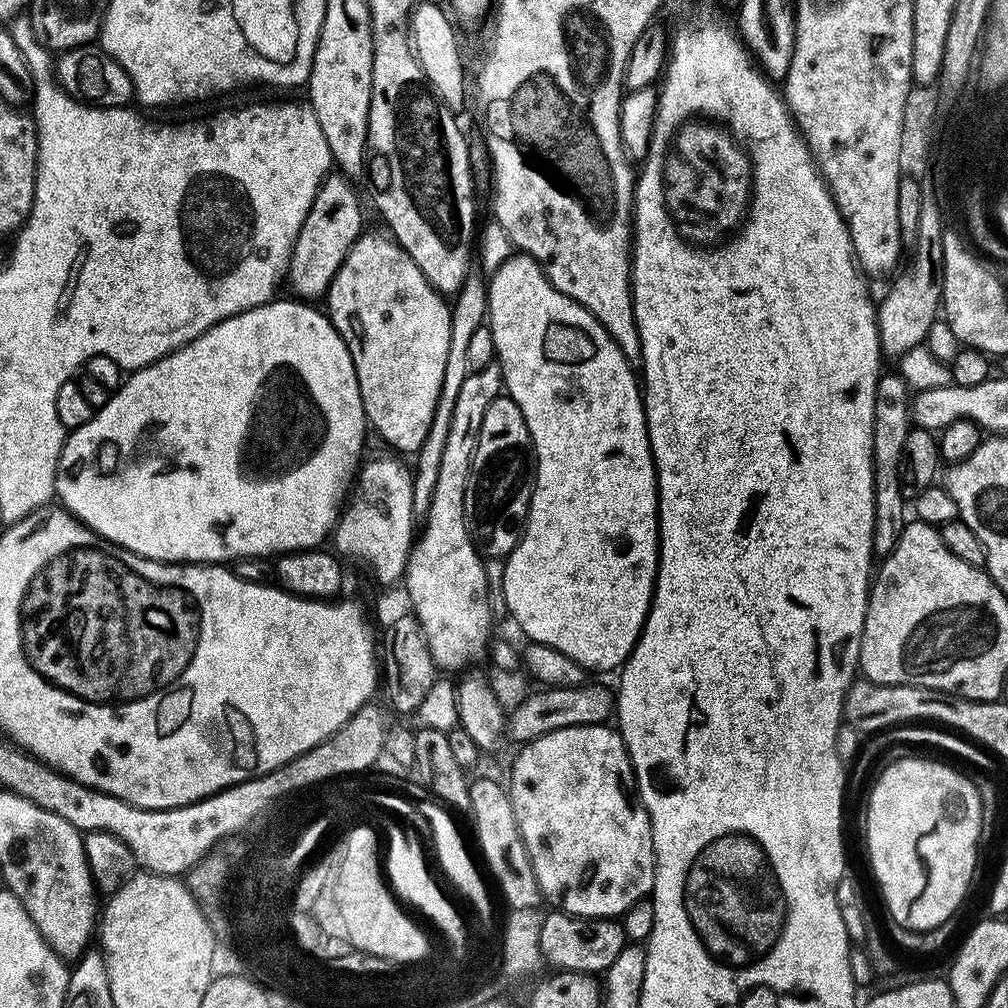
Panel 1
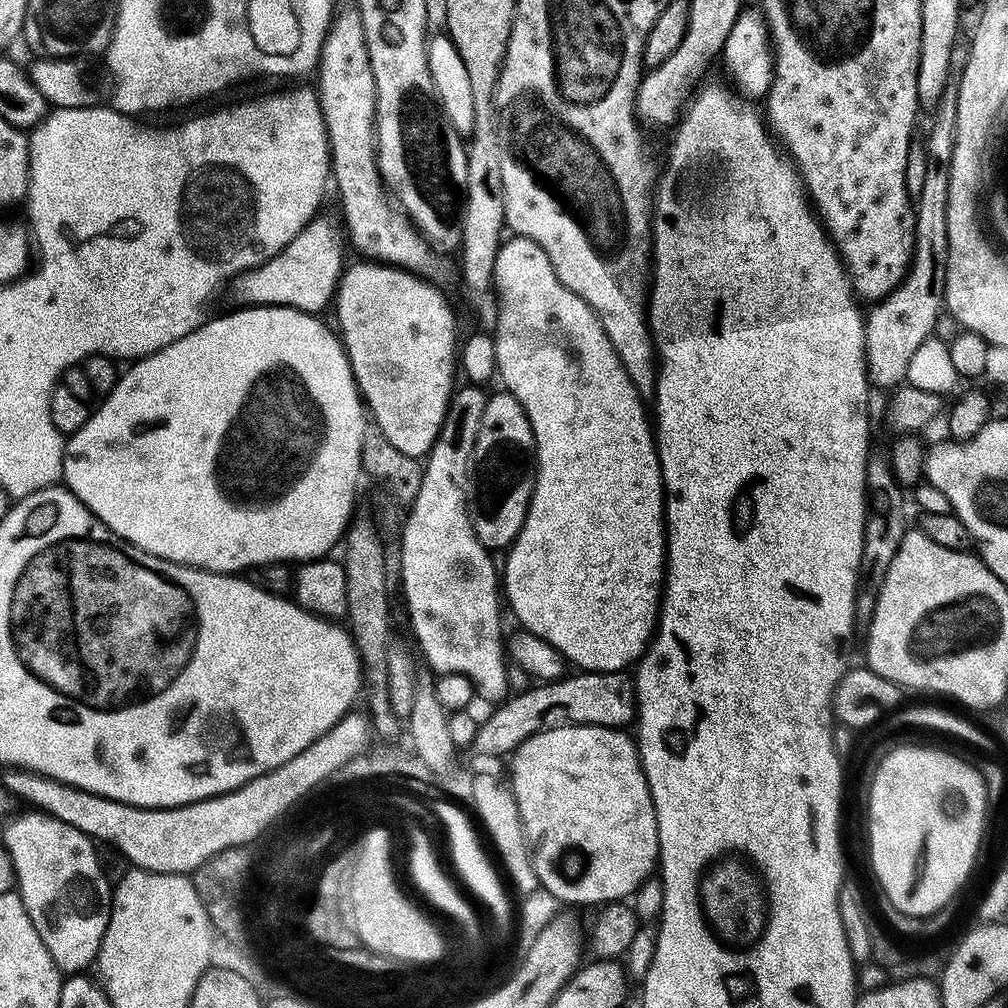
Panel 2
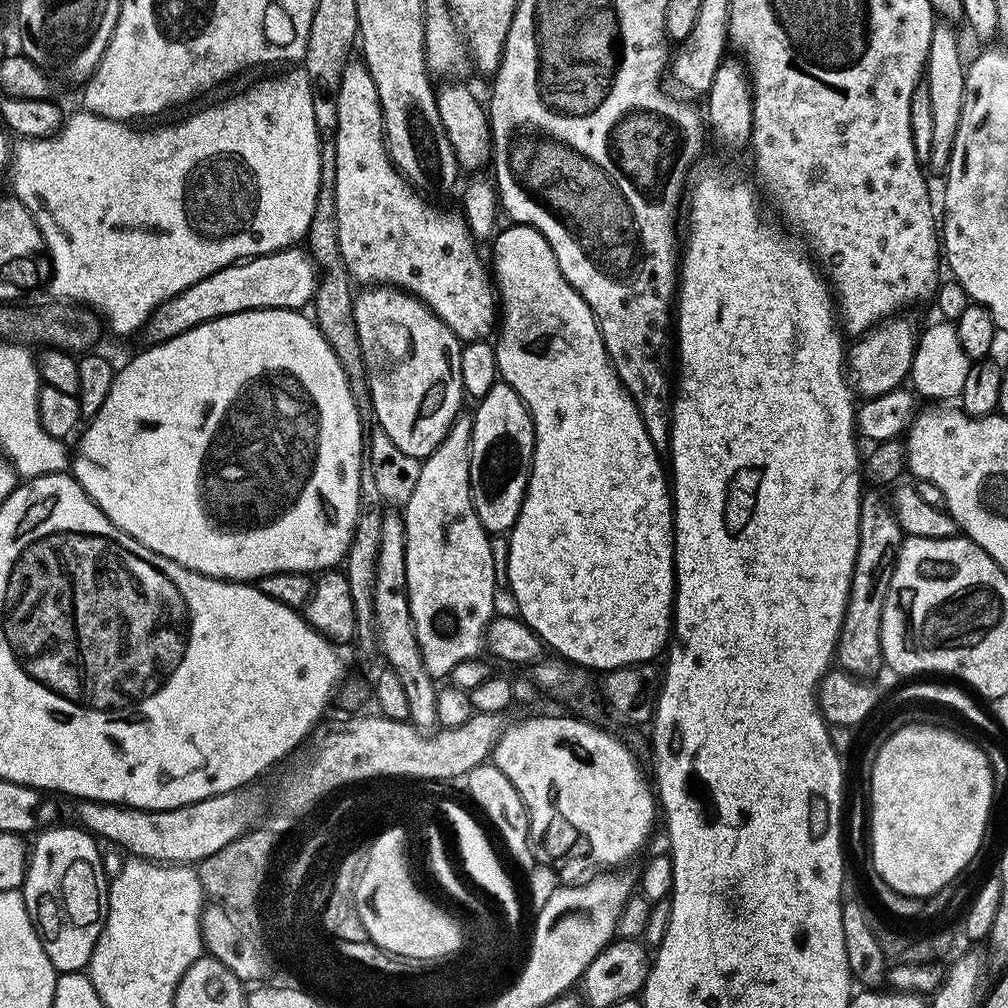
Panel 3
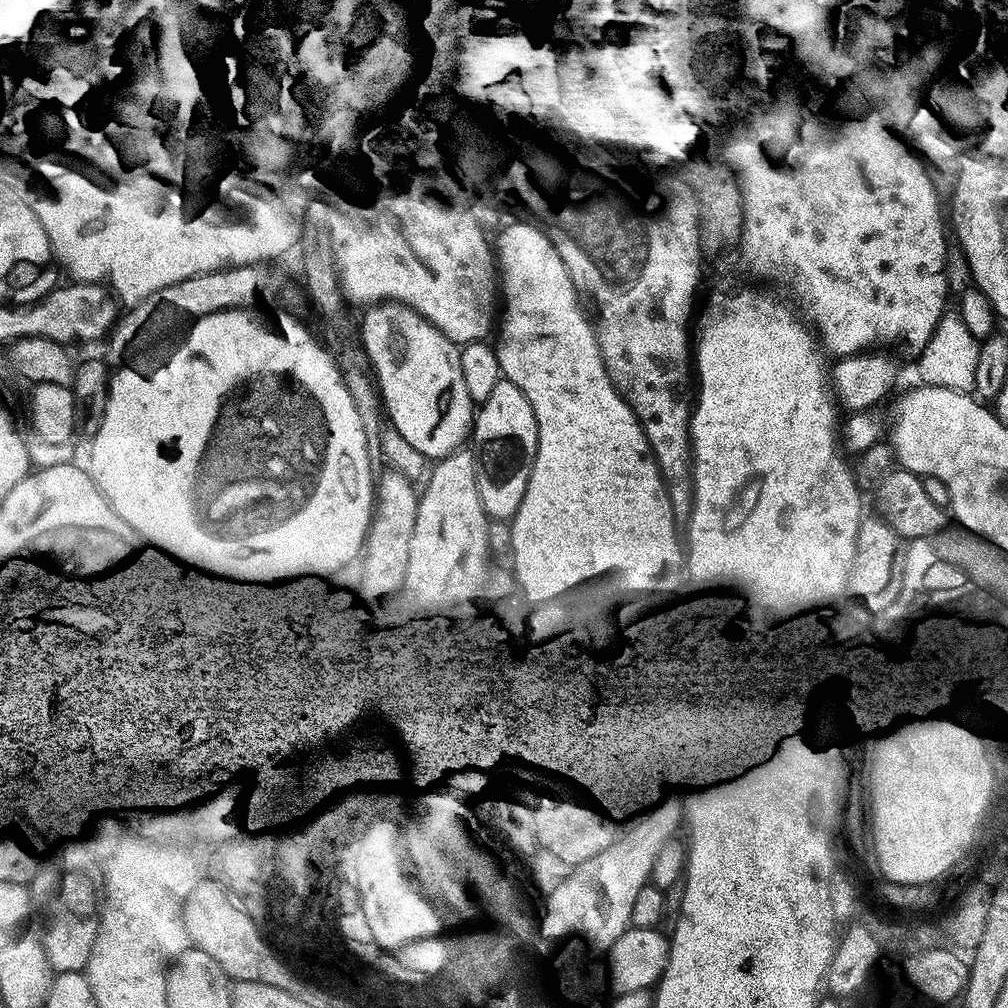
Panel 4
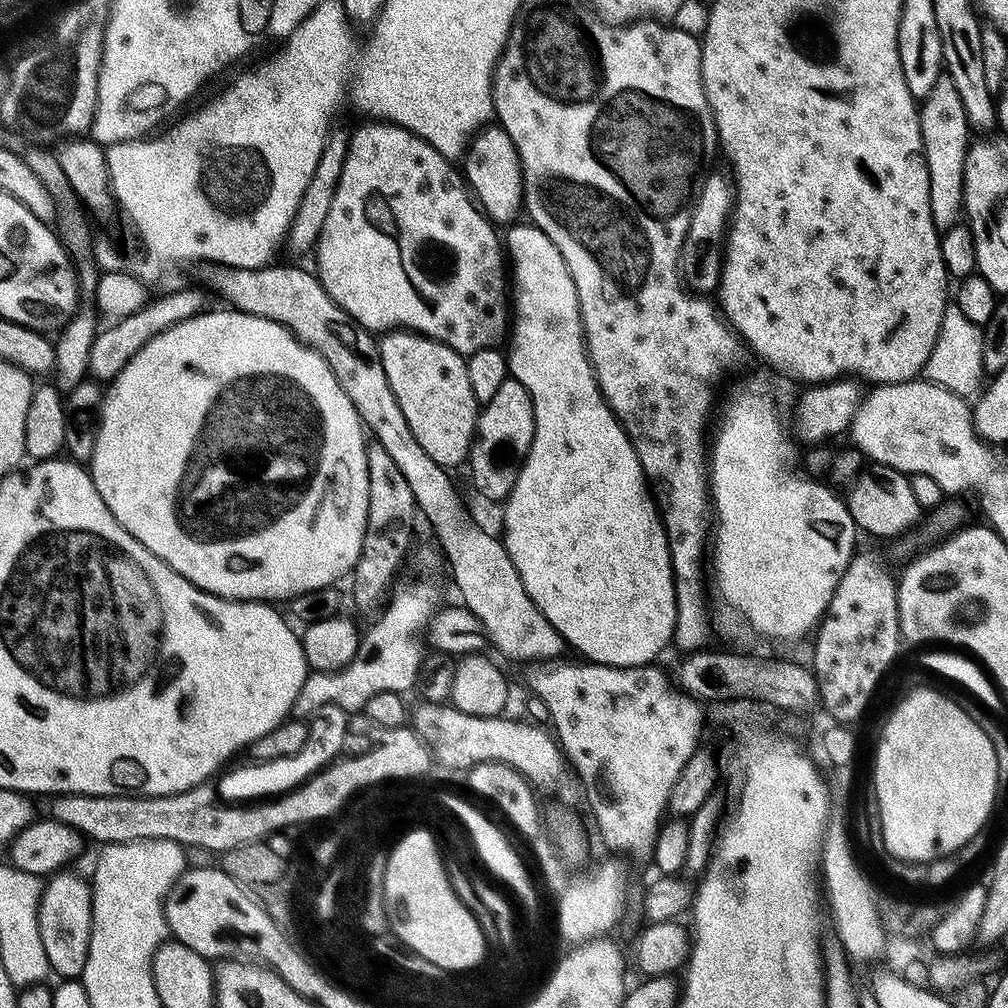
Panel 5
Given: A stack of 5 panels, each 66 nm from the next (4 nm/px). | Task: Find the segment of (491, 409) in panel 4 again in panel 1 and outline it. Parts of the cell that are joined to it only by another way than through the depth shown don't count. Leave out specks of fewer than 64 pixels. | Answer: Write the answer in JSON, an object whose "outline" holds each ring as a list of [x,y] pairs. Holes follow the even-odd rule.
{"outline":[[[506,394],[494,398],[486,407],[482,419],[481,433],[478,434],[477,448],[473,452],[471,476],[465,490],[465,522],[477,551],[484,558],[507,558],[516,545],[528,523],[528,511],[532,501],[532,491],[536,489],[536,453],[532,447],[530,430],[522,410]]]}

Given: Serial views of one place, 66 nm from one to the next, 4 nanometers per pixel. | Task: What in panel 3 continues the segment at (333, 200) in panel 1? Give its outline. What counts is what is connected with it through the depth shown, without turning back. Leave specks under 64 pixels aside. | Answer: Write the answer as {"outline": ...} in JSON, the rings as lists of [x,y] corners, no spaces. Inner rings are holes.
{"outline":[[[289,246],[278,252],[271,252],[269,256],[254,256],[251,260],[242,260],[239,264],[231,264],[206,278],[202,282],[196,282],[166,302],[162,302],[152,312],[148,323],[142,329],[142,336],[148,339],[149,345],[160,344],[175,336],[181,336],[186,330],[190,330],[199,324],[205,324],[211,320],[217,320],[230,314],[239,312],[253,312],[254,310],[266,310],[267,308],[290,308],[304,310],[313,303],[318,281],[318,267],[309,251],[300,246]]]}

